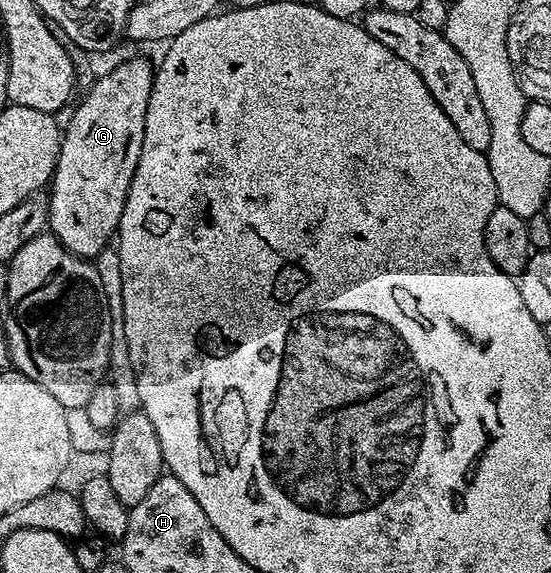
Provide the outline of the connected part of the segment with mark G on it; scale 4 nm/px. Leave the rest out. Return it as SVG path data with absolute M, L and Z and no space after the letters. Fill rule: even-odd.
M134 56L131 60L116 65L111 72L104 73L91 86L90 93L79 102L78 109L70 116L70 121L64 124L59 158L55 164L53 179L48 185L48 228L72 254L83 258L99 256L115 239L118 223L124 214L124 202L128 198L132 174L136 170L136 162L140 158L144 142L144 122L155 71L155 65L149 64L142 56Z

